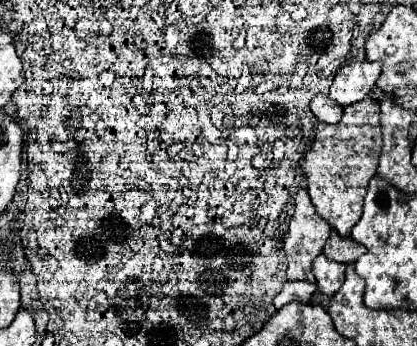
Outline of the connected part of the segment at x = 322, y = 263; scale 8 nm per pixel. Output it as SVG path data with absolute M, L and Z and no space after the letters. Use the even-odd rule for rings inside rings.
M319 254L313 260L313 274L317 278L317 288L323 294L333 296L345 280L345 268L347 268L345 264L337 264L335 260L329 260L323 254Z

